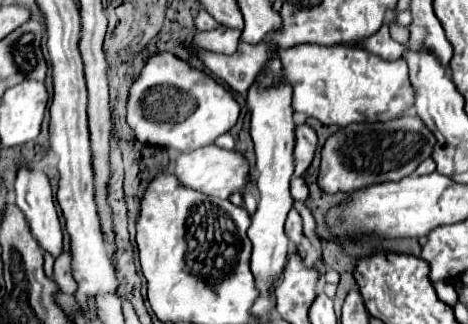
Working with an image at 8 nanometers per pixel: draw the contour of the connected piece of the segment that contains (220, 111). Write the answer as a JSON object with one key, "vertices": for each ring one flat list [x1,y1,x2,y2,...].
{"vertices":[[172,52,150,56,128,90,126,124,132,128,136,140,172,152,190,152,212,144,236,124,238,116,240,106,224,86,202,70,188,66,186,60]]}

